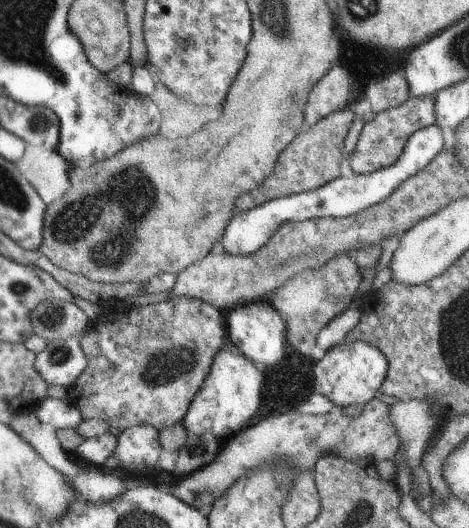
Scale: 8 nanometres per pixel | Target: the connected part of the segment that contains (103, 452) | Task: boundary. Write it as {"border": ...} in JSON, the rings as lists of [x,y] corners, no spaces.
{"border":[[[106,433],[100,437],[86,439],[73,454],[79,460],[83,460],[83,463],[105,468],[107,461],[113,457],[113,453],[117,449],[117,441],[119,439],[113,433]]]}

